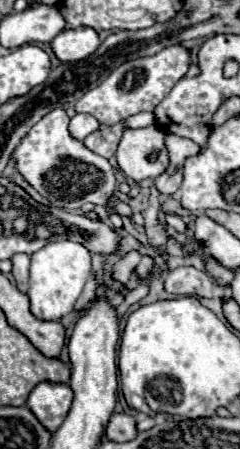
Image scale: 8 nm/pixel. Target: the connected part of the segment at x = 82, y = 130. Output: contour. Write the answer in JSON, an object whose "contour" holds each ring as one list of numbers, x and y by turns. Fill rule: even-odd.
{"contour":[[77,113,69,125,69,131,77,139,85,139,89,133,93,133,97,129,99,129,99,121,93,115,81,115,81,113]]}

